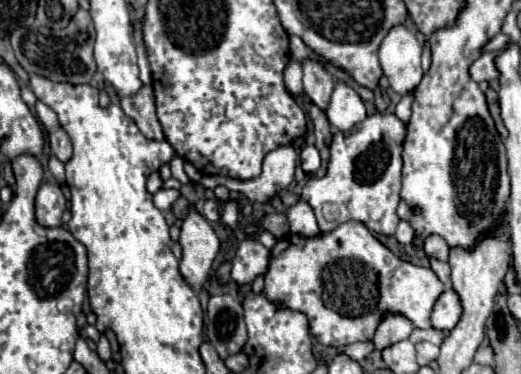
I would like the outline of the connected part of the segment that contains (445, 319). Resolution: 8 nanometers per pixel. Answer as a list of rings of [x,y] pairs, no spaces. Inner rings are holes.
[[[446,288],[436,300],[430,316],[430,324],[436,330],[452,330],[462,314],[462,306],[458,304],[458,294],[452,288]]]

